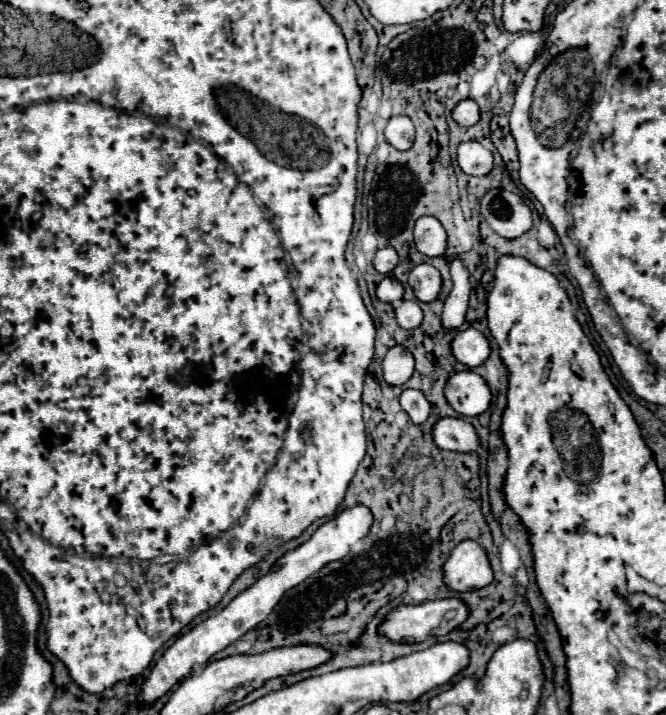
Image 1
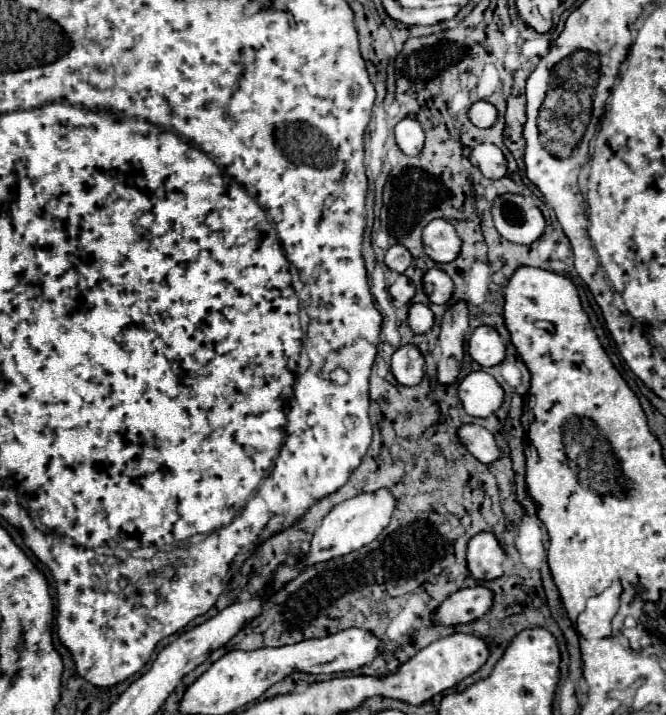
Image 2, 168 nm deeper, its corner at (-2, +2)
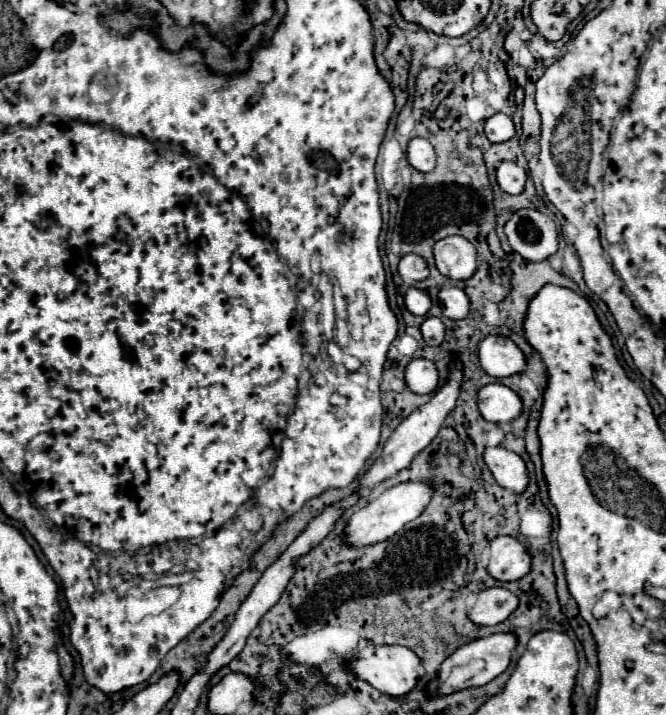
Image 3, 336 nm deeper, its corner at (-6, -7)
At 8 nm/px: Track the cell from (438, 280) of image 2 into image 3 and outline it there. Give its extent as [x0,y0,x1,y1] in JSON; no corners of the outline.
[439,287,469,319]

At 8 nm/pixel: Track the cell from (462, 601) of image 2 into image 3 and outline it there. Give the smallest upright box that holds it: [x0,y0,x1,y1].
[467,587,519,625]

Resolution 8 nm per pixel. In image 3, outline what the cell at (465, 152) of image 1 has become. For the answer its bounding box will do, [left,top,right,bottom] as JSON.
[495,161,527,195]

